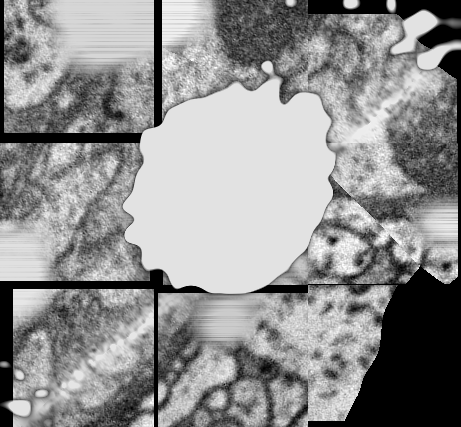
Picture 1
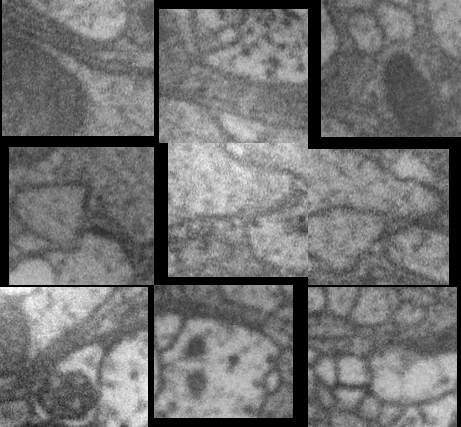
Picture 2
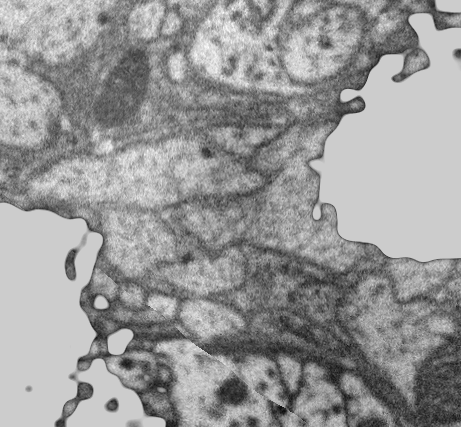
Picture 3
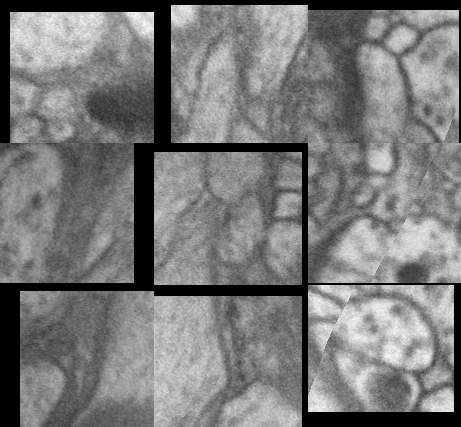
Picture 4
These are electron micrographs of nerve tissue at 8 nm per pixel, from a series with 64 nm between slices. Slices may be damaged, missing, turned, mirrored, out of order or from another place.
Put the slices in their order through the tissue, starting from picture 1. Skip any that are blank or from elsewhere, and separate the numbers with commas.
1, 3, 4, 2

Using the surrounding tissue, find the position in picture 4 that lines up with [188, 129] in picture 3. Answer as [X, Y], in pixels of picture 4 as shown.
[118, 176]

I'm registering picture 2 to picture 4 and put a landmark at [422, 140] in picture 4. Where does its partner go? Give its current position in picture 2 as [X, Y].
[385, 414]

